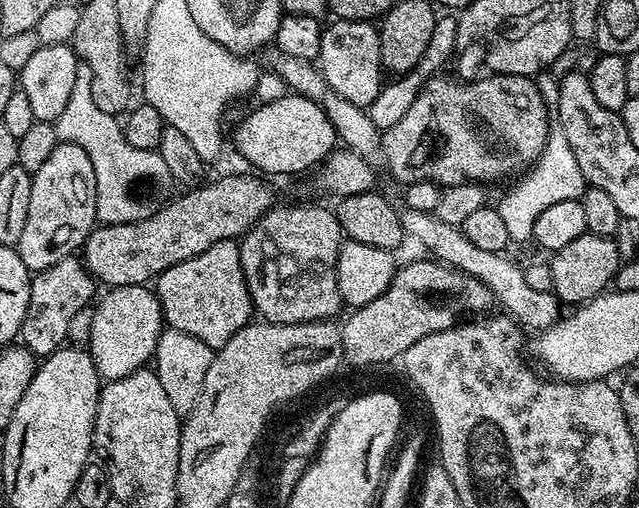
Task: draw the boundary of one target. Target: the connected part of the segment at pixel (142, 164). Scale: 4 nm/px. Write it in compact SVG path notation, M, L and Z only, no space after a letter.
M79 62L76 69L76 86L72 89L72 97L68 97L68 105L64 113L54 123L59 140L63 143L75 143L88 153L88 161L92 161L92 169L96 173L96 220L99 224L120 225L149 217L152 210L142 199L134 196L134 186L141 179L151 179L158 183L169 176L168 166L164 165L161 153L148 149L136 149L128 145L122 132L123 124L113 119L111 112L98 102L94 95L94 78L92 69Z

